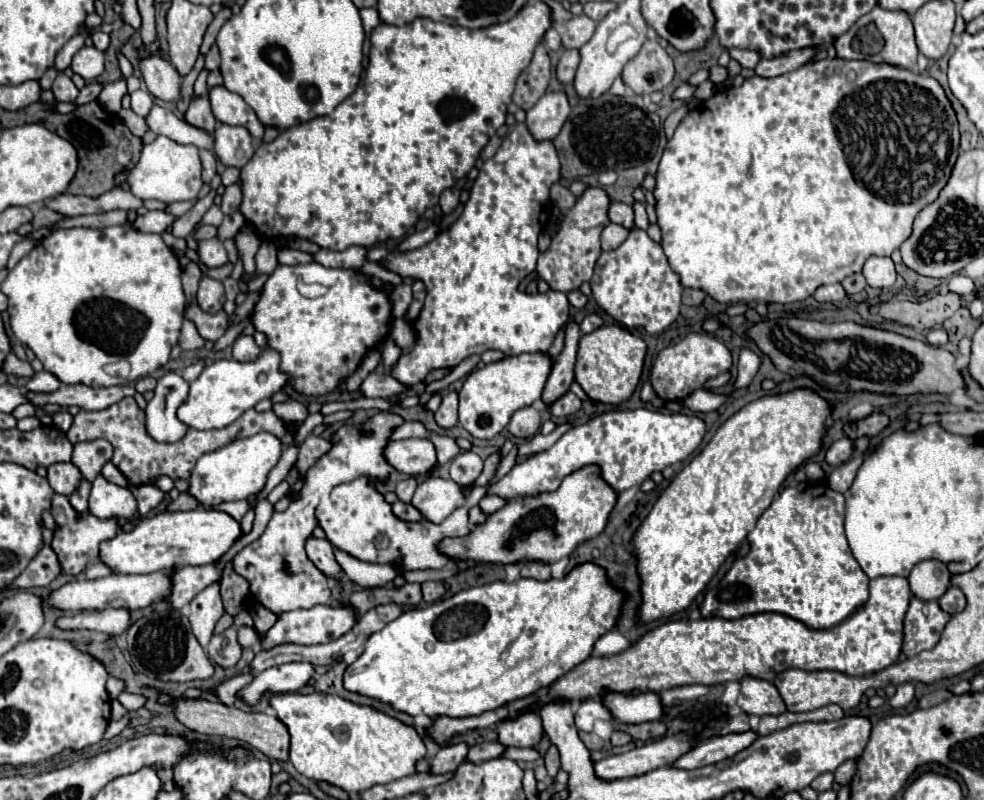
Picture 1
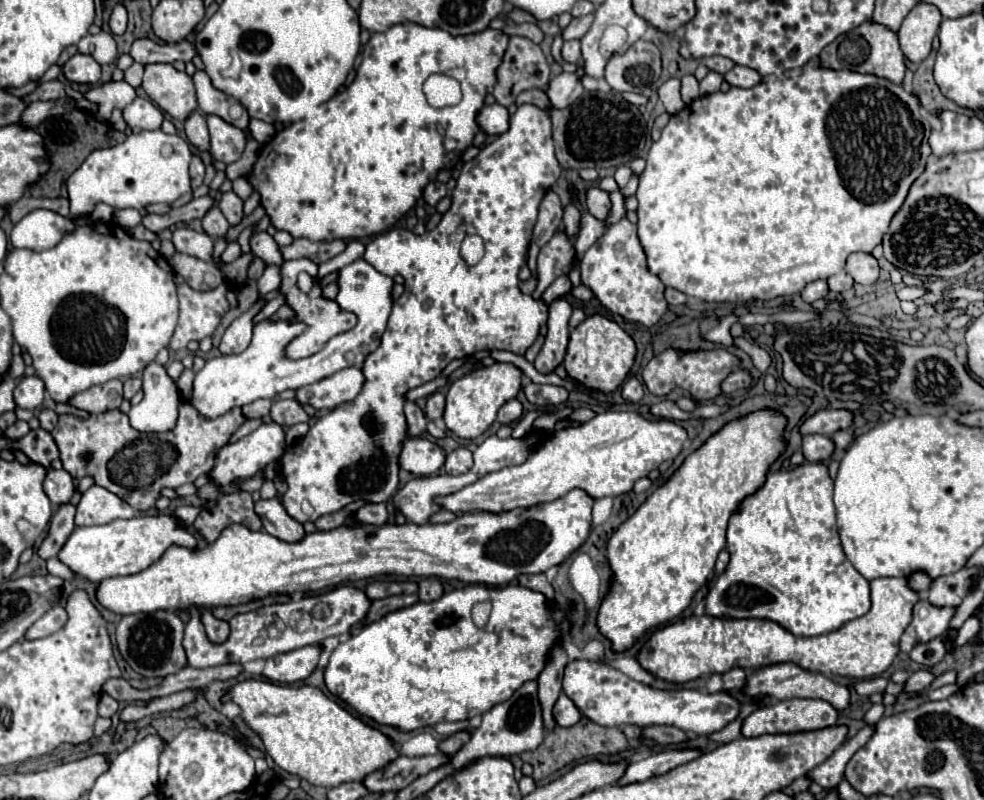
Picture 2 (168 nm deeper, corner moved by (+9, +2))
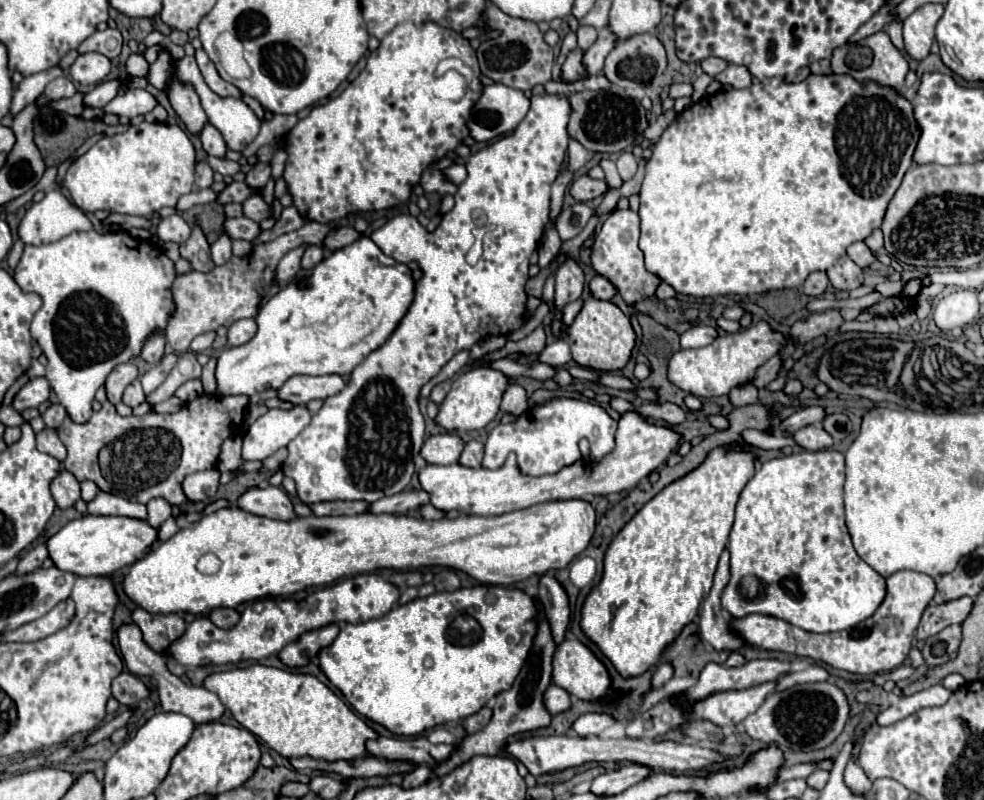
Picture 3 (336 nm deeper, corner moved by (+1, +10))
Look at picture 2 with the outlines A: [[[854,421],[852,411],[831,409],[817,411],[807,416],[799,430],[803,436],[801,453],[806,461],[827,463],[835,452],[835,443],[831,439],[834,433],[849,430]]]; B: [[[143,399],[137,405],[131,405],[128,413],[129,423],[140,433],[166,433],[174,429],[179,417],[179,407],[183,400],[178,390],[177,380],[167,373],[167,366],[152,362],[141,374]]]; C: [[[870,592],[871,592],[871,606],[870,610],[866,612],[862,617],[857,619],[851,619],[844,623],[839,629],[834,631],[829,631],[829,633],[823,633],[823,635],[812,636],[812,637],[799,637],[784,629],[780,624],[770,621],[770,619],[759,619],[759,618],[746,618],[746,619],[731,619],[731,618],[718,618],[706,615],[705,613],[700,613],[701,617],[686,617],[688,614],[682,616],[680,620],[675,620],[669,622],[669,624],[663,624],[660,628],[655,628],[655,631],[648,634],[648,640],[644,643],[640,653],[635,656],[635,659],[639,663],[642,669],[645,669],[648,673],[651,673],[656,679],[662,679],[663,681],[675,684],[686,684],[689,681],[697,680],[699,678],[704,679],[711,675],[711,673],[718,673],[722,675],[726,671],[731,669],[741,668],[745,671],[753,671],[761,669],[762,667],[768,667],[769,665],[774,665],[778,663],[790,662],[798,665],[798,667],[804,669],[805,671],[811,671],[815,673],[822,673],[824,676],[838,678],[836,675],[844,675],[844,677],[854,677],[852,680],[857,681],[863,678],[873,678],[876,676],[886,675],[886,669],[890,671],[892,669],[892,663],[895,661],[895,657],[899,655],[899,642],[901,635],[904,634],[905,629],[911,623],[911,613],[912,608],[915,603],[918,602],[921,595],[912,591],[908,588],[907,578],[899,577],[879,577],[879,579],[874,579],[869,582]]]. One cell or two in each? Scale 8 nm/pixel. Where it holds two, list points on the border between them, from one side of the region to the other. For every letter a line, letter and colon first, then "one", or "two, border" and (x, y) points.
A: two, border (803, 436), (808, 433), (818, 433), (831, 437)
B: one
C: one

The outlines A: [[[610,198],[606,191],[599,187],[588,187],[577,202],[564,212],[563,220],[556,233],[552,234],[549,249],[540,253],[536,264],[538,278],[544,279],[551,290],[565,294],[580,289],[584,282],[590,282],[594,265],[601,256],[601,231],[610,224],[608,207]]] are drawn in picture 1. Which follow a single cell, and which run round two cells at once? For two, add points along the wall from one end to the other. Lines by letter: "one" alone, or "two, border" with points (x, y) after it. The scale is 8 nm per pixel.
A: one

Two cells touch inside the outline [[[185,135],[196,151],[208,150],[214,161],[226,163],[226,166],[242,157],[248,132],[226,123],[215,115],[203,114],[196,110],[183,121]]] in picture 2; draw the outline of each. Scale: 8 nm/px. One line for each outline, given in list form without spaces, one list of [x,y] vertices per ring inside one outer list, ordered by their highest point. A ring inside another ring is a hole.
[[[196,110],[183,121],[185,135],[189,144],[195,146],[196,151],[209,150],[210,136],[206,124],[206,116],[201,110]]]
[[[207,115],[206,124],[210,136],[208,151],[213,160],[226,163],[226,166],[238,161],[242,157],[248,132],[215,115]]]

